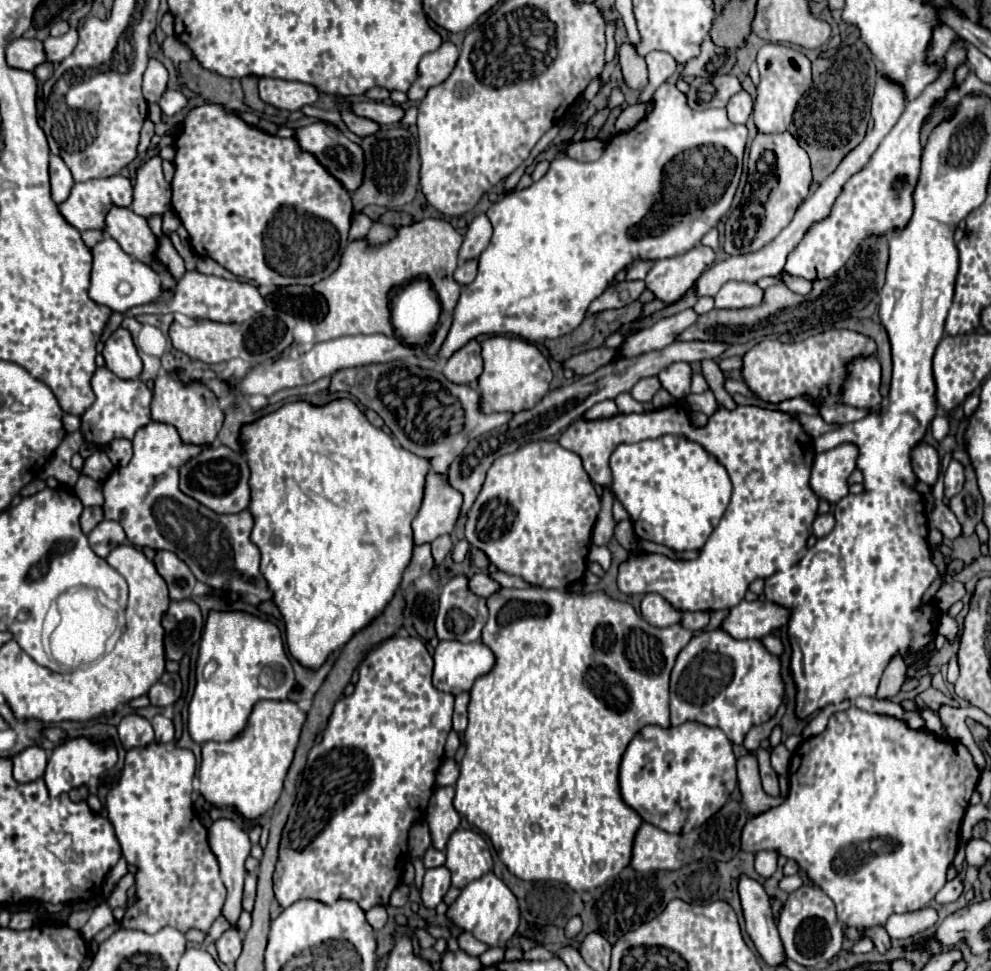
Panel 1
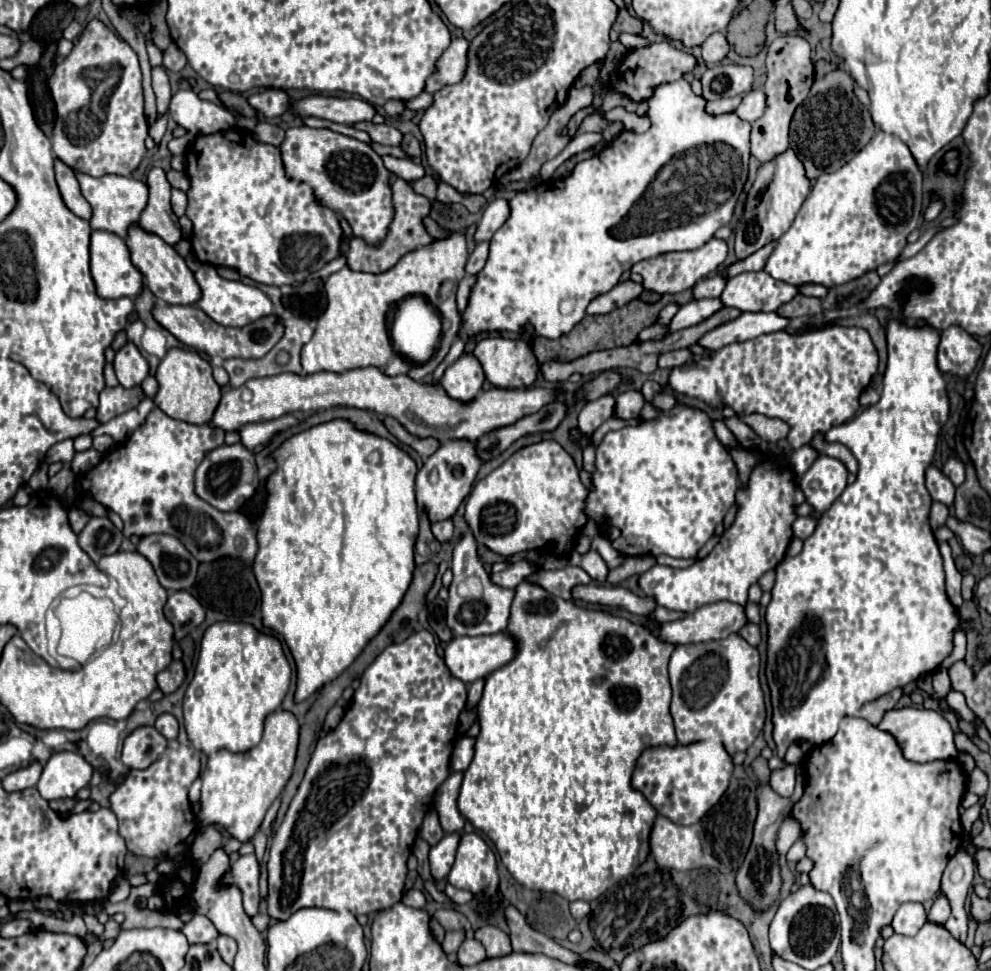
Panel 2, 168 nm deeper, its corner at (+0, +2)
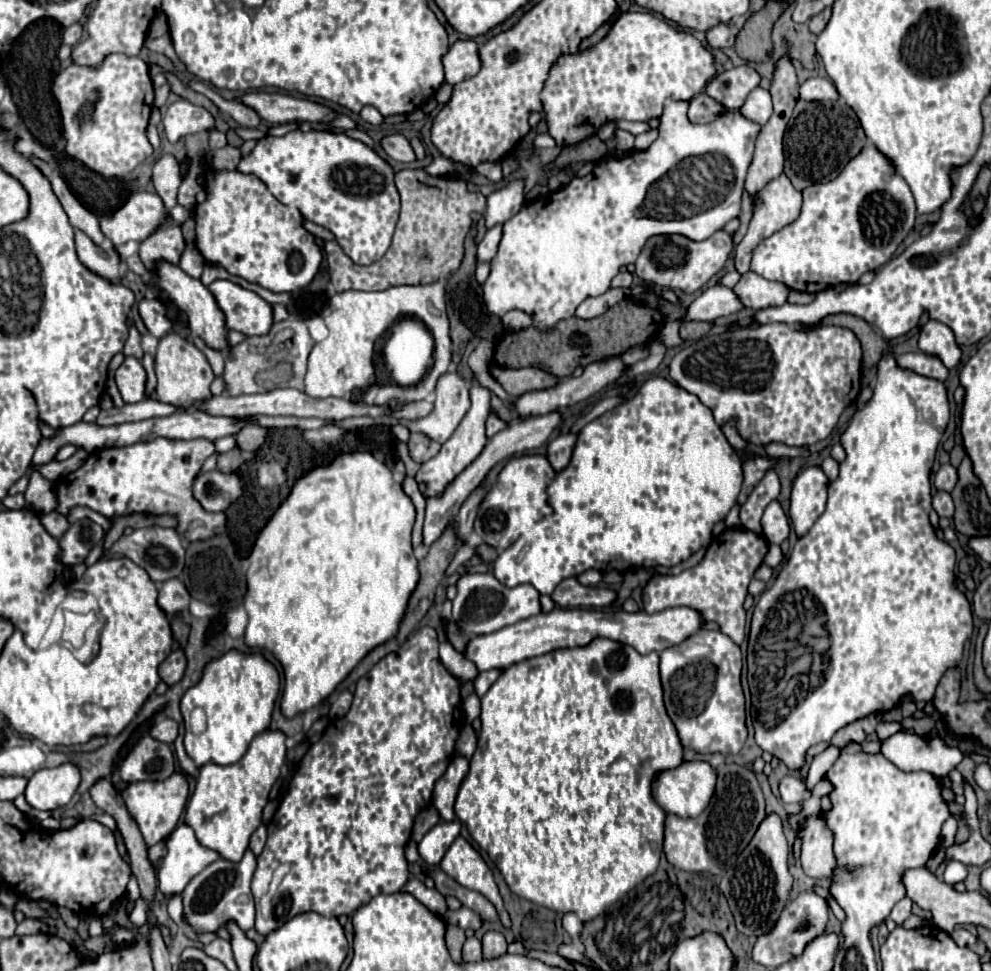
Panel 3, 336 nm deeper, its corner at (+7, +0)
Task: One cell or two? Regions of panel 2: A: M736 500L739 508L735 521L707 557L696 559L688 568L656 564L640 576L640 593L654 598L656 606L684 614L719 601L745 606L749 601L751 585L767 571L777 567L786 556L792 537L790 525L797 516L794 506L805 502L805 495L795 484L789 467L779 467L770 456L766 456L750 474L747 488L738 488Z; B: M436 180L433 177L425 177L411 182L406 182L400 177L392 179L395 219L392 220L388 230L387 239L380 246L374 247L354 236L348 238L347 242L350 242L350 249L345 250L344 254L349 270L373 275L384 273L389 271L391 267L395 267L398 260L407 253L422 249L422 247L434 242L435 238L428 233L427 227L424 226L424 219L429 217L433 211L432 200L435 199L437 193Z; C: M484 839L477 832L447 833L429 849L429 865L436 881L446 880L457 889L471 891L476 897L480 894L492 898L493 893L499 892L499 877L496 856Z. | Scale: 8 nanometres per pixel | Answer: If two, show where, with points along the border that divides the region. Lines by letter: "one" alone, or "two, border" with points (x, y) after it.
A: one
B: two, border (410, 182), (409, 184), (415, 190), (431, 200)
C: two, border (462, 833), (456, 847), (453, 863), (445, 879)

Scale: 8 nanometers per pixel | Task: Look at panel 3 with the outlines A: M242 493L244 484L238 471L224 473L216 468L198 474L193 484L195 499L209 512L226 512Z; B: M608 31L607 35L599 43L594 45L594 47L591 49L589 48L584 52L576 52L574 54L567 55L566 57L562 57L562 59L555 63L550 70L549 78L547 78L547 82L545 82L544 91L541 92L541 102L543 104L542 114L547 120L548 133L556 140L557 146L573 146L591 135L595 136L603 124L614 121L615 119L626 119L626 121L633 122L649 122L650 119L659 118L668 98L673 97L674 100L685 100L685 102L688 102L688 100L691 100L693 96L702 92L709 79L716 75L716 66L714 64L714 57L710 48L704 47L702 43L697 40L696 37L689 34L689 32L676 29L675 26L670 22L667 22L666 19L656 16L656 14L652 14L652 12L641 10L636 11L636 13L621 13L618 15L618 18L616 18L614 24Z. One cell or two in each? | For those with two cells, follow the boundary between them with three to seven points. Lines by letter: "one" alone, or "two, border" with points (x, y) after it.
A: one
B: one

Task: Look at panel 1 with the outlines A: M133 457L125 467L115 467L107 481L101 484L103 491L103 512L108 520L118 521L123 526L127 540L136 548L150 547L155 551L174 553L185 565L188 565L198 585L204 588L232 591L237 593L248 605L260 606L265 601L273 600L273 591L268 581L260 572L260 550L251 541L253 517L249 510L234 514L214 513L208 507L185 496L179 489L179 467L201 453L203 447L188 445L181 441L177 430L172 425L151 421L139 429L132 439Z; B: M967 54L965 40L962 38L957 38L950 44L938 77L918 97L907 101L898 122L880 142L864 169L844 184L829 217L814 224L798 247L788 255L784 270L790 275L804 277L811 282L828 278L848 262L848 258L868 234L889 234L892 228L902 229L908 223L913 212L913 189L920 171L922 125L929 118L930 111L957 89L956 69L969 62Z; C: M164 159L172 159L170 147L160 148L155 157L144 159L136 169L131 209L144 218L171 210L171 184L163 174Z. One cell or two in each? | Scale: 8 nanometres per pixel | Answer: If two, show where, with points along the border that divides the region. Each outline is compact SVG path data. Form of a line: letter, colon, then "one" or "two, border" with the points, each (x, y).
A: one
B: one
C: one

